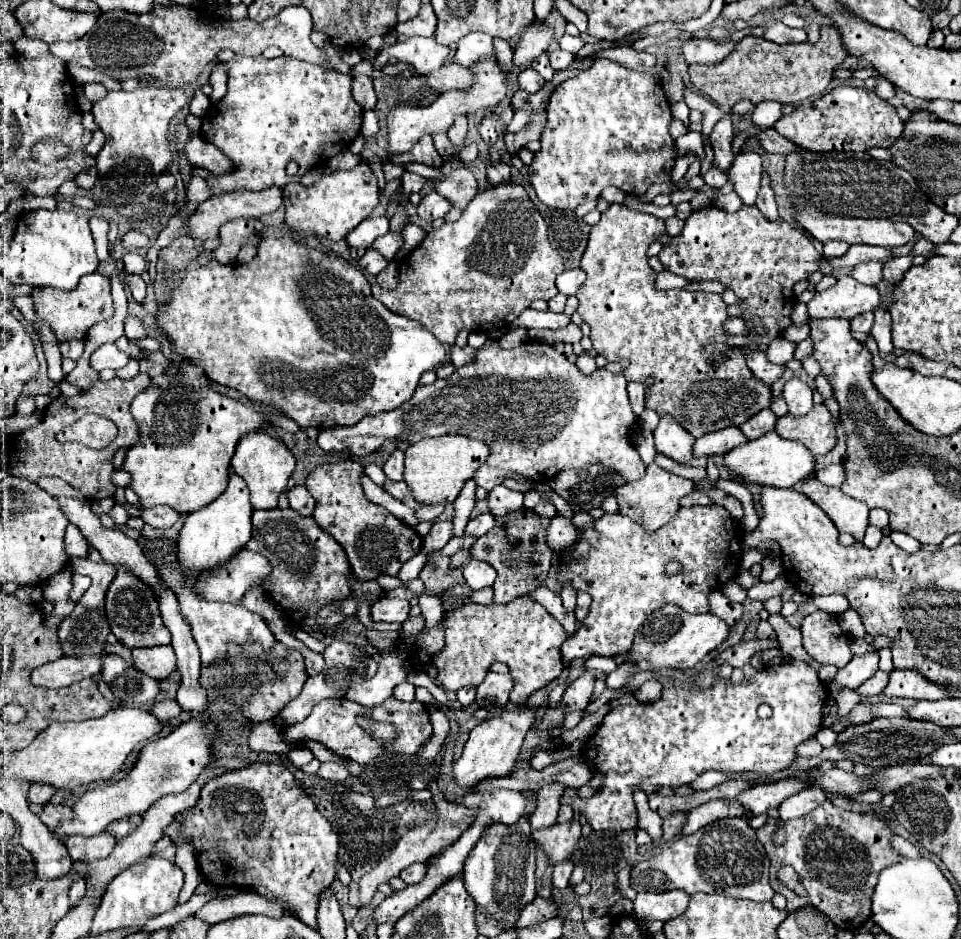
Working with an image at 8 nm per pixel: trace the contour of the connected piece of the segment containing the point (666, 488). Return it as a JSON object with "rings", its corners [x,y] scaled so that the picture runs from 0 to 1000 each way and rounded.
{"rings":[[[675,494],[673,503],[669,509],[665,509],[663,513],[652,513],[642,522],[642,537],[644,537],[644,545],[648,550],[655,550],[657,554],[669,558],[671,564],[680,567],[688,560],[692,560],[702,545],[709,541],[707,532],[715,526],[719,526],[723,522],[723,513],[702,507],[690,498],[686,498],[684,494]]]}

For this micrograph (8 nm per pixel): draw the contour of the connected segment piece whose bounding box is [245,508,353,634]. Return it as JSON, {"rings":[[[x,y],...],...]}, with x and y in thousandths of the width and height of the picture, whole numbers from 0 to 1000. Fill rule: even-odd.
{"rings":[[[303,541],[267,543],[263,545],[263,571],[255,584],[274,590],[282,599],[284,611],[274,620],[274,626],[305,667],[322,667],[326,673],[334,675],[353,675],[357,671],[355,667],[334,669],[330,665],[330,654],[336,645],[349,639],[359,639],[367,633],[363,613],[365,603],[357,584],[340,571],[324,550],[317,552]]]}

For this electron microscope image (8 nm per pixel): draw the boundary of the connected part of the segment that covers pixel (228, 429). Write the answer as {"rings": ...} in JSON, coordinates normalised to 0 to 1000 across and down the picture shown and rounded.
{"rings":[[[201,383],[178,386],[174,394],[157,403],[155,413],[149,415],[145,422],[140,422],[136,428],[136,441],[145,452],[147,466],[138,477],[132,479],[128,501],[136,505],[134,518],[143,524],[147,541],[159,541],[163,537],[172,537],[182,541],[186,547],[197,547],[228,530],[238,515],[240,488],[249,469],[255,462],[270,460],[280,452],[280,447],[274,443],[276,439],[290,441],[290,437],[284,430],[272,430],[272,437],[265,437],[251,426],[230,420],[220,411],[207,386]]]}

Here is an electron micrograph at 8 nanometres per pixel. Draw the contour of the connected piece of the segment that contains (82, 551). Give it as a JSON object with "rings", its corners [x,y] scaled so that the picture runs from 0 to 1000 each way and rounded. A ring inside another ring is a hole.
{"rings":[[[76,558],[70,560],[70,567],[68,567],[68,581],[72,584],[70,588],[76,590],[76,592],[91,592],[91,586],[93,586],[91,575],[88,575],[86,569],[82,567],[82,562],[78,562]]]}

